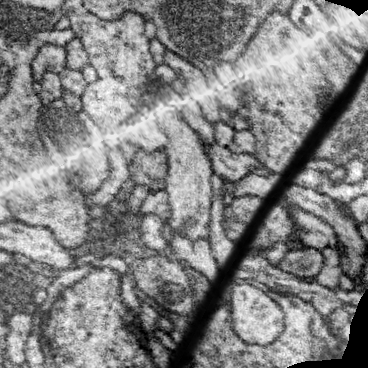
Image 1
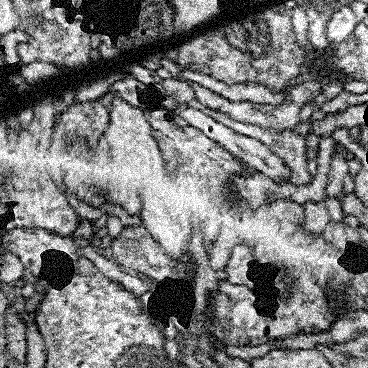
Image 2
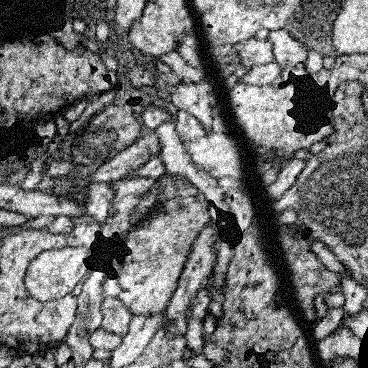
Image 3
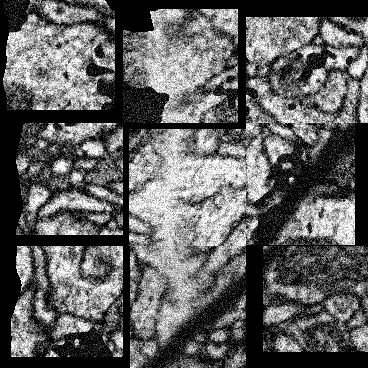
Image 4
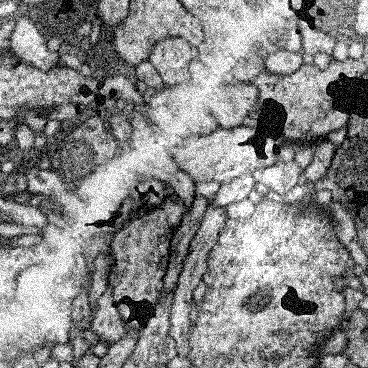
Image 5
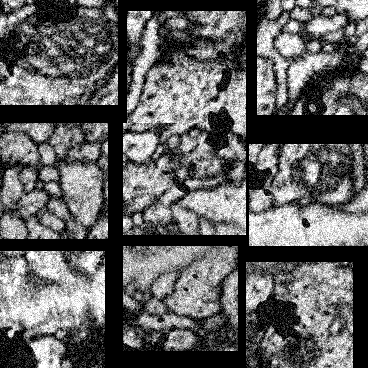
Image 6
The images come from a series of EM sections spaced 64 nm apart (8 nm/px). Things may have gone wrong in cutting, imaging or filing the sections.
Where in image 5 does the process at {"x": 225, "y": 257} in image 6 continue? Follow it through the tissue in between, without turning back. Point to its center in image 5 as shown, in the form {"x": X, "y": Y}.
{"x": 154, "y": 17}

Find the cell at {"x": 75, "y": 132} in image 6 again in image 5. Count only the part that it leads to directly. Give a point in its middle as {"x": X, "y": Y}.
{"x": 283, "y": 177}

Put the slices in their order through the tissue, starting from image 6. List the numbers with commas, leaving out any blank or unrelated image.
6, 4, 2, 1, 3, 5

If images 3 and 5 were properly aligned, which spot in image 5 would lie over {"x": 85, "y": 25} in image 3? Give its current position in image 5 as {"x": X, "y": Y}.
{"x": 63, "y": 39}

